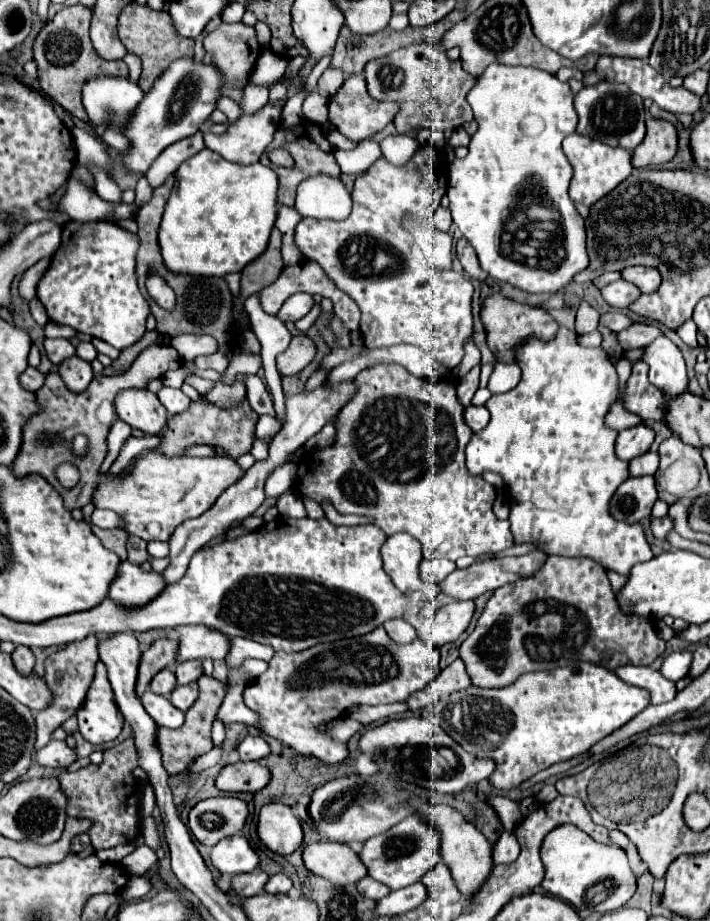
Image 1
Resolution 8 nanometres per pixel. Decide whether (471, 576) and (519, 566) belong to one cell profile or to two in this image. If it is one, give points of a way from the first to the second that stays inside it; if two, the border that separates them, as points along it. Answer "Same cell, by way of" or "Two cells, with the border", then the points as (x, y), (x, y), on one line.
Same cell, by way of (507, 565)

